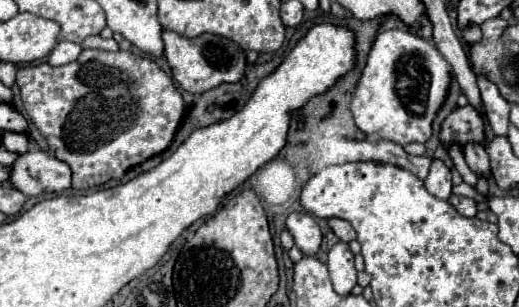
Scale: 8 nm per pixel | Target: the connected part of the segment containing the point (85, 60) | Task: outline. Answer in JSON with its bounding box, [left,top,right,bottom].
[17,49,185,189]

